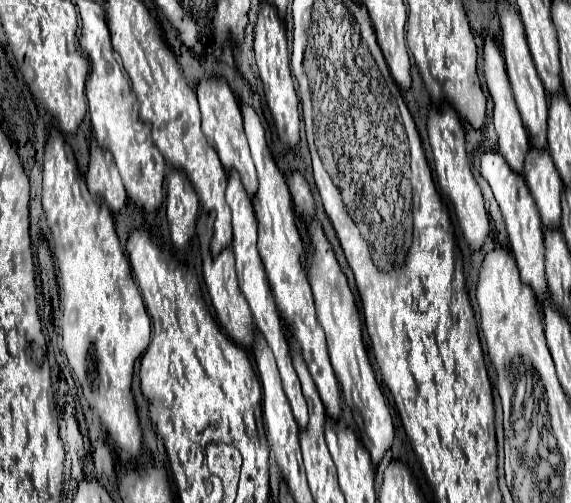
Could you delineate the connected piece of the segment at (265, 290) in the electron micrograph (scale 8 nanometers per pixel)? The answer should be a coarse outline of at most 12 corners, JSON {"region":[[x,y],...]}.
{"region":[[229,171],[235,269],[299,429],[307,405],[257,253],[251,199]]}

